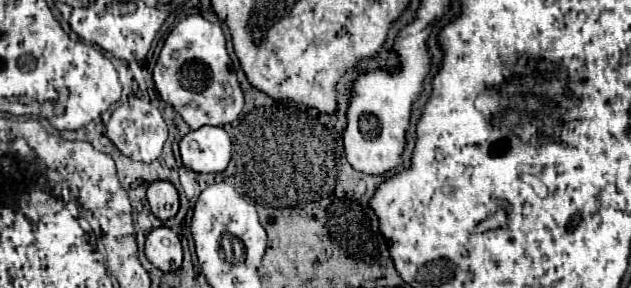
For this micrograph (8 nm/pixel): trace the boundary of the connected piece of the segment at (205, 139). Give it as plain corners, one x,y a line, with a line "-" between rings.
201,126
179,142
181,160
195,172
223,172
231,160
231,138
221,126

